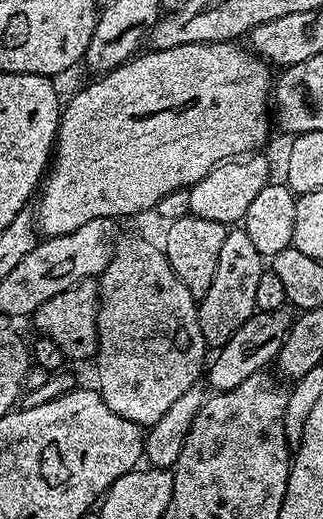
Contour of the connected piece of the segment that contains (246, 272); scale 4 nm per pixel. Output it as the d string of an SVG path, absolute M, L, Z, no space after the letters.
M241 229L228 230L225 245L221 245L221 257L217 261L217 273L213 273L213 285L209 285L209 293L198 300L199 324L201 333L205 337L208 348L224 347L249 321L249 317L256 312L257 284L261 282L261 273L265 270L264 256L257 253L253 241L249 241L249 233Z

